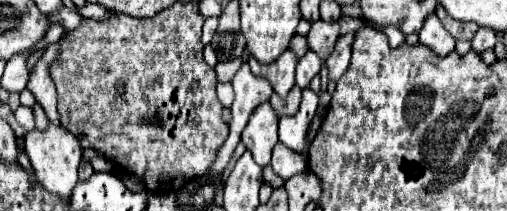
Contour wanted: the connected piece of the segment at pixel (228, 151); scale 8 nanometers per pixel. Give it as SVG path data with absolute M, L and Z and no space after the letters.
M246 62L240 66L236 76L232 78L232 86L234 86L234 104L232 104L232 122L229 124L228 138L222 144L222 148L218 150L218 156L216 156L214 164L208 168L208 172L192 182L196 188L210 184L212 178L228 166L228 162L234 154L234 148L240 142L248 116L252 114L252 110L258 104L268 102L268 98L274 92L272 84L268 84L268 80L264 80L260 76L254 76Z

